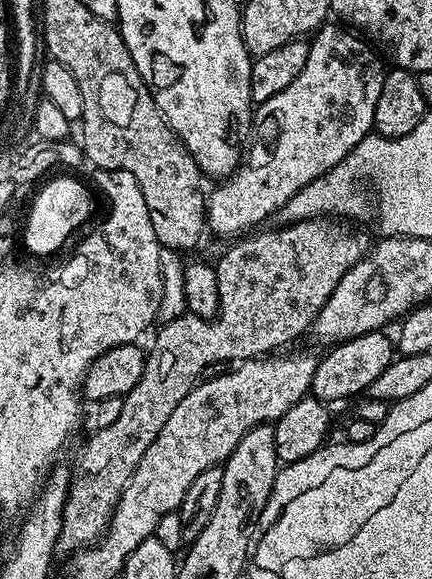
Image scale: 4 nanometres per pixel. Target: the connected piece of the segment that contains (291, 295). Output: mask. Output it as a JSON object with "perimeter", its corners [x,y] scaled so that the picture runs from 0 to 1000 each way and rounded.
{"perimeter":[[[743,375],[637,390],[630,399],[600,397],[535,418],[542,421],[500,453],[507,534],[495,549],[465,551],[428,541],[403,553],[377,556],[356,594],[338,606],[338,629],[324,658],[315,658],[310,670],[287,684],[278,720],[248,739],[220,743],[218,753],[192,769],[181,786],[181,801],[167,807],[162,843],[144,888],[144,919],[134,929],[137,953],[181,955],[225,940],[236,929],[278,865],[278,851],[287,851],[287,838],[296,838],[306,817],[315,817],[315,803],[324,803],[324,789],[333,789],[343,769],[361,762],[370,741],[380,741],[389,720],[398,720],[398,706],[407,706],[407,699],[435,686],[435,679],[479,646],[475,641],[493,627],[539,629],[544,623],[623,615],[660,601],[653,599],[660,592],[694,584],[706,572],[715,573],[725,566],[727,549],[745,539],[759,513],[769,513],[769,499],[787,492],[787,478],[796,478],[815,458],[831,454],[861,425],[861,413],[819,392],[764,375]]]}

